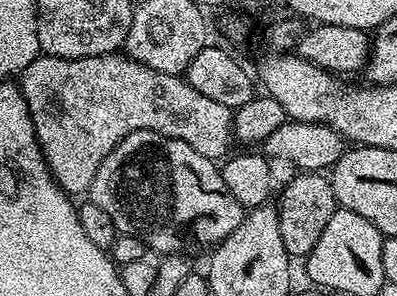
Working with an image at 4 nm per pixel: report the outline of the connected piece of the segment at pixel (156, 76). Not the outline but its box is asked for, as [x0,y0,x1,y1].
[19,53,235,197]

